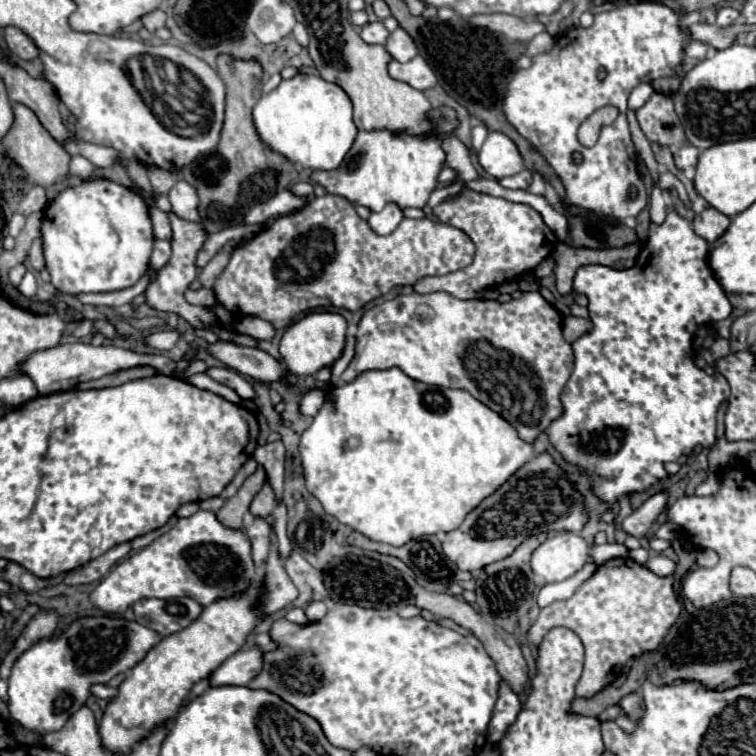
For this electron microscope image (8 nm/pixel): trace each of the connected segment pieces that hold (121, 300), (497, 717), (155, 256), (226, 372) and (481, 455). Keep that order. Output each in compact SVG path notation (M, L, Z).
M152 269L132 287L128 289L122 289L122 291L112 291L112 293L90 293L90 295L78 295L78 299L82 303L90 303L90 305L108 305L108 307L120 307L120 305L126 305L130 303L136 295L144 293L148 283L150 283L150 277L152 277Z
M500 681L498 703L496 703L492 721L488 725L488 737L492 743L498 743L502 739L504 731L514 723L520 709L522 709L522 701L520 701L518 693L506 681Z
M156 241L154 243L154 251L152 251L152 259L150 259L150 267L154 269L154 273L170 259L170 243L168 241Z
M212 367L212 369L208 369L206 373L208 373L212 379L216 379L216 381L228 385L228 387L232 387L242 399L254 399L254 389L252 389L252 385L250 385L240 373L236 373L234 369L228 369L228 367L216 369L216 367Z
M392 367L386 371L366 371L360 377L356 377L352 383L334 387L328 395L328 401L316 413L312 425L300 437L300 457L302 457L304 479L306 479L308 491L324 505L326 513L332 513L340 523L350 525L354 531L366 535L372 541L400 547L416 537L434 535L438 531L452 531L452 529L460 527L464 517L472 509L476 509L482 503L482 499L486 499L500 485L504 485L504 481L508 481L508 477L512 477L512 473L516 473L516 469L520 469L520 465L532 461L534 447L530 443L522 441L518 437L516 429L512 429L512 425L508 425L508 421L504 421L504 417L500 417L496 411L488 409L484 403L476 401L468 391L426 385L422 381L410 379L402 369Z

